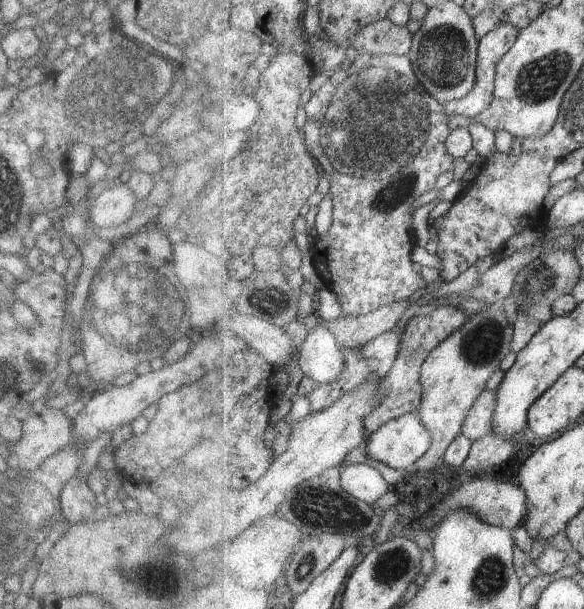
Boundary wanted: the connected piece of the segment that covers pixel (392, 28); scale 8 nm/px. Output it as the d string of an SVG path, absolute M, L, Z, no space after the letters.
M386 17L358 32L351 42L359 53L404 56L411 50L413 34L406 27L397 26Z

